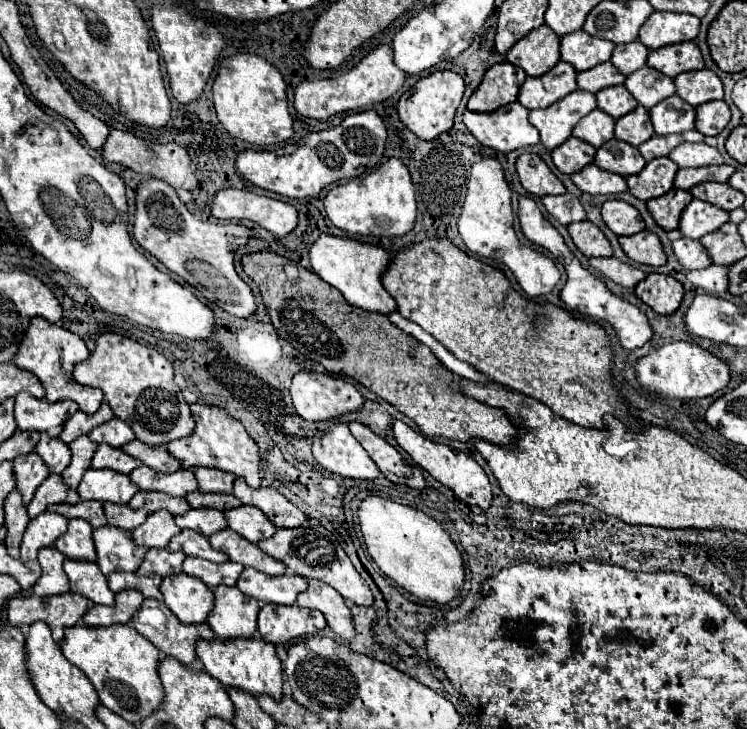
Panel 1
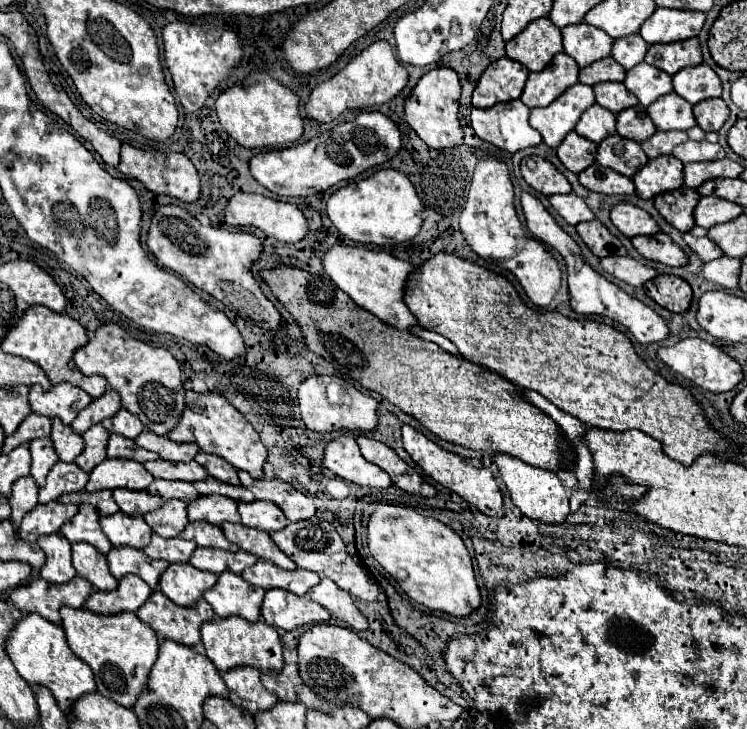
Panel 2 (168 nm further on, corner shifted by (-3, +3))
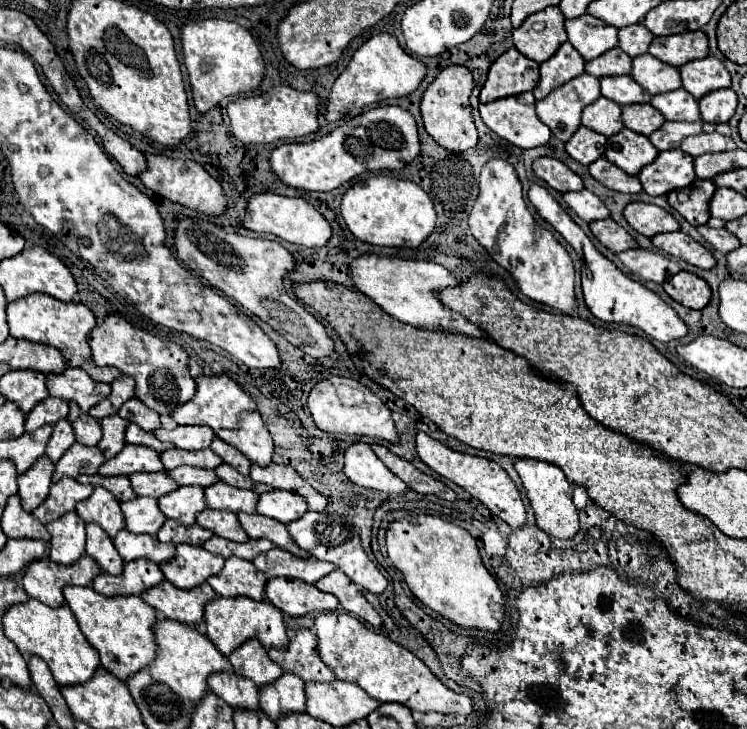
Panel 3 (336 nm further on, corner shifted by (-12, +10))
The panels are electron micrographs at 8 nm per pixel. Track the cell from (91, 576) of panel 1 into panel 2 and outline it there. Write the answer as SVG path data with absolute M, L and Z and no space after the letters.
M73 544L73 566L79 576L87 578L97 590L115 590L117 580L111 576L105 554L99 554L91 544Z

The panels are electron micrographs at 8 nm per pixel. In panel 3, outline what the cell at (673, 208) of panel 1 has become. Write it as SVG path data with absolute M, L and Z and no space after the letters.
M696 179L692 185L684 189L676 189L668 193L668 203L694 227L704 225L710 219L708 203L712 199L716 185L708 179Z

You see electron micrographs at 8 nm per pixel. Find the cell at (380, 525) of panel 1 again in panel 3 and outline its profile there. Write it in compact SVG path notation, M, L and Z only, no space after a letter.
M416 515L416 517L394 519L386 527L386 551L388 551L390 561L402 571L414 597L420 599L424 605L428 605L436 613L444 615L446 619L450 619L462 627L476 627L476 629L486 629L486 631L500 629L500 623L504 617L502 591L482 563L476 539L464 527L458 527L450 521L446 521L442 517L434 517L434 515Z

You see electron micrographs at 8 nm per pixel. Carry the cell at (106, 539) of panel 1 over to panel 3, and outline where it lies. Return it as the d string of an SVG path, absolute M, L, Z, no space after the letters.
M136 497L132 501L120 503L126 529L132 533L146 533L146 535L156 535L166 517L160 513L156 499L152 497Z

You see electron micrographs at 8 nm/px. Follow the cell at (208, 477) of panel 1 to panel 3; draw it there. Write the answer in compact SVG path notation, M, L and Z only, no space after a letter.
M218 437L212 441L210 449L212 449L216 455L220 455L224 463L232 465L238 473L248 475L248 469L250 469L250 465L252 465L252 463L250 463L250 461L248 461L248 459L246 459L238 449L234 449L232 445L224 443L224 441L222 441L222 439L218 439Z

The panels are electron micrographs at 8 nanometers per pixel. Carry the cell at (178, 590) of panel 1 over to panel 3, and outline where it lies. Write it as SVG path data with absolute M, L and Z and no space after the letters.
M178 545L176 557L160 565L164 577L178 589L194 589L208 577L218 575L224 567L224 559L208 553L204 547Z

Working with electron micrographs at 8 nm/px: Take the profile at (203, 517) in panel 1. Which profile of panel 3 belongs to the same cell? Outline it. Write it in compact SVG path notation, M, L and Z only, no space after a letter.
M222 481L210 485L204 489L206 505L210 509L228 509L228 511L244 511L244 513L254 513L258 495L254 491L242 491L236 487L230 487Z

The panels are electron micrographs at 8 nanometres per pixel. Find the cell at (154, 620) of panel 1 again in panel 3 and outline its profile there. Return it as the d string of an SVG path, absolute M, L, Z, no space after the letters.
M166 579L142 593L142 599L160 611L166 619L186 623L186 625L198 625L204 619L204 607L208 601L212 601L216 593L210 589L208 583L198 585L196 589L176 589Z

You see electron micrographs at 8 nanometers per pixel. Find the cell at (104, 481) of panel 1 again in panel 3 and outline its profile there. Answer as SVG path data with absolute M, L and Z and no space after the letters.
M126 445L116 457L104 461L98 473L102 477L112 477L112 475L132 475L132 473L158 473L162 469L164 465L156 451L140 445Z

